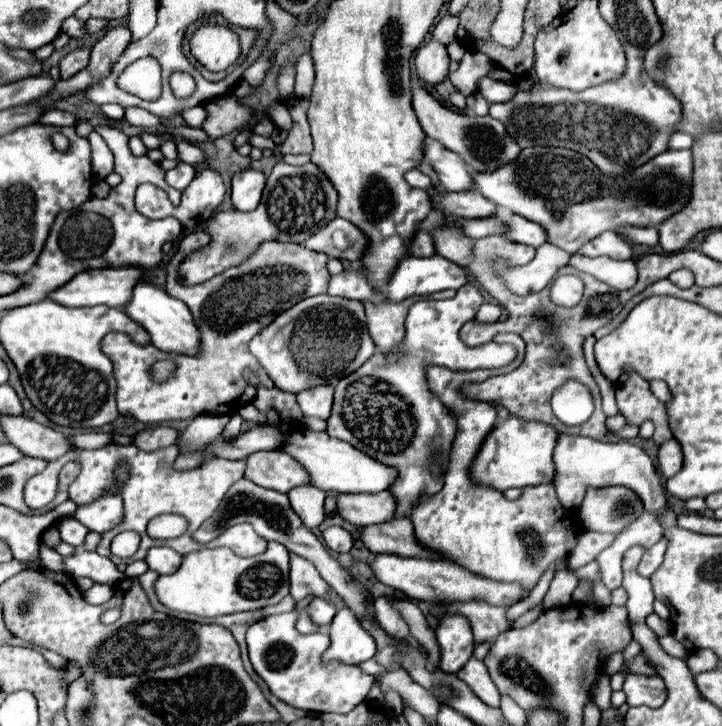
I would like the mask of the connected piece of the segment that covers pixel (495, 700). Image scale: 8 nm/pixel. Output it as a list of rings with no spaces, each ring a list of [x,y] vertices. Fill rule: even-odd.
[[[471,658],[471,660],[457,672],[457,676],[459,676],[465,684],[469,684],[469,688],[473,690],[473,694],[477,694],[487,706],[499,708],[499,704],[501,704],[501,694],[499,694],[499,690],[495,688],[495,684],[493,684],[493,680],[491,680],[491,676],[489,676],[489,672],[487,672],[487,668],[485,668],[485,664],[483,664],[481,660]]]

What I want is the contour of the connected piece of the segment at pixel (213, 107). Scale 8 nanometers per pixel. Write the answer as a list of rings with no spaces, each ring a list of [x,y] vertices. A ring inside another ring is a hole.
[[[235,94],[217,98],[205,104],[205,110],[209,112],[203,130],[211,138],[221,138],[233,130],[241,130],[247,124],[247,106],[239,106],[239,100]]]

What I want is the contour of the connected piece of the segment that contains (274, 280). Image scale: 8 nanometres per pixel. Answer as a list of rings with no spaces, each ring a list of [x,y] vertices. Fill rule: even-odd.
[[[203,230],[187,234],[177,246],[167,262],[167,284],[165,290],[169,296],[185,302],[193,314],[195,326],[201,334],[201,346],[197,356],[185,356],[177,352],[157,350],[153,344],[139,346],[133,344],[131,336],[125,332],[109,332],[101,346],[107,358],[113,362],[113,374],[117,380],[117,408],[121,416],[133,416],[145,424],[161,424],[169,420],[195,418],[197,414],[235,414],[241,406],[249,404],[257,388],[245,382],[243,370],[251,368],[265,388],[271,388],[273,382],[259,368],[259,362],[249,352],[249,340],[267,328],[293,298],[309,298],[327,292],[329,272],[325,268],[327,256],[315,250],[307,250],[299,244],[283,242],[263,242],[255,256],[245,260],[239,266],[227,268],[219,276],[197,284],[181,286],[177,282],[177,266],[183,254],[189,254],[209,244],[209,234]],[[277,288],[277,300],[265,312],[261,300]],[[157,360],[173,360],[175,372],[165,382],[153,382],[151,366]]]

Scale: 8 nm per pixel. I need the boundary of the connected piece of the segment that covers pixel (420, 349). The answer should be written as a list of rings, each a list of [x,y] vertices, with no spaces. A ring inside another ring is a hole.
[[[465,284],[451,300],[419,300],[411,306],[405,320],[405,338],[399,350],[381,354],[375,352],[359,370],[339,380],[335,386],[333,412],[327,420],[327,434],[351,442],[355,448],[373,460],[397,470],[397,482],[391,484],[391,494],[397,500],[395,518],[407,516],[421,496],[433,496],[443,488],[443,468],[449,464],[449,450],[457,432],[457,416],[429,390],[425,368],[445,366],[455,372],[492,369],[509,365],[515,358],[515,348],[509,344],[487,342],[469,348],[459,340],[459,328],[473,320],[483,304],[477,286]]]

